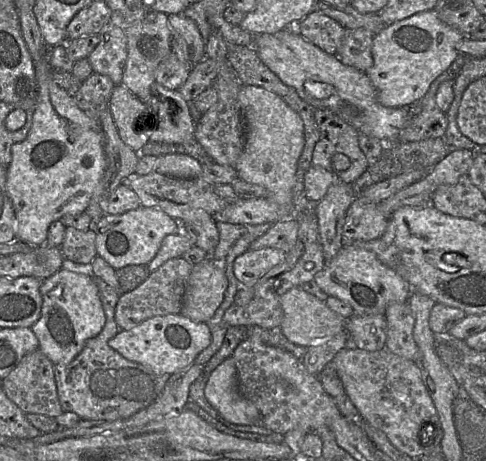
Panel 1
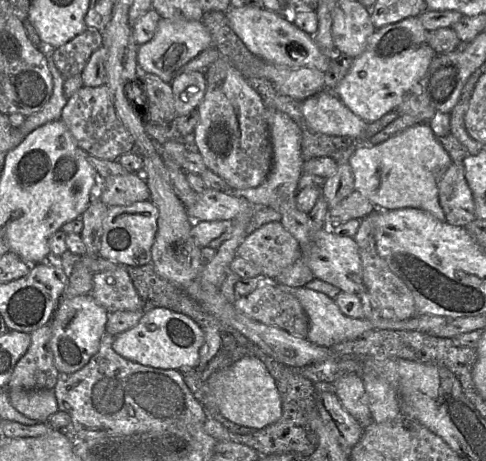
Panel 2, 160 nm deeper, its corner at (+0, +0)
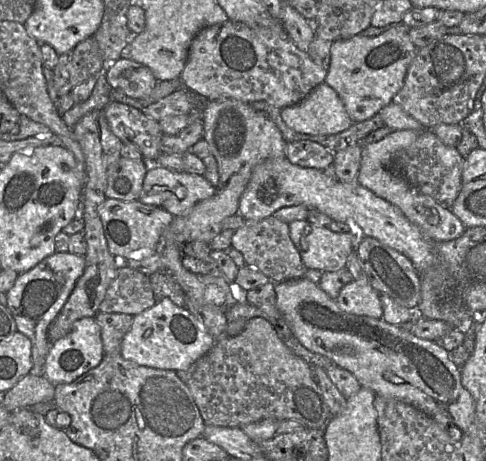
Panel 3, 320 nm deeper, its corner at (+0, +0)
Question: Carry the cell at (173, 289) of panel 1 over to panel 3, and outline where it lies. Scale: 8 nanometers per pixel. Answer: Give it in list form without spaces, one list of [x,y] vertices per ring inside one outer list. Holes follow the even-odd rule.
[[[99,312],[96,315],[96,321],[101,329],[104,354],[121,354],[121,343],[131,328],[133,317],[123,313]]]

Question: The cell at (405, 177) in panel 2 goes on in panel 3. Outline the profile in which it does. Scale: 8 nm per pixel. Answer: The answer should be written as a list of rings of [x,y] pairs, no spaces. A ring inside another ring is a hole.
[[[411,129],[396,130],[378,142],[362,144],[362,159],[357,181],[377,196],[400,208],[428,239],[434,242],[454,240],[465,232],[467,227],[463,222],[448,207],[422,193],[393,168],[397,152],[413,144],[420,134],[420,131]]]

